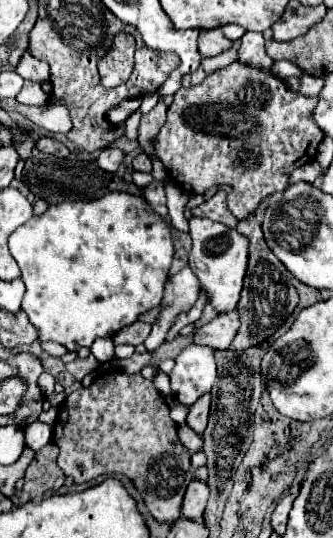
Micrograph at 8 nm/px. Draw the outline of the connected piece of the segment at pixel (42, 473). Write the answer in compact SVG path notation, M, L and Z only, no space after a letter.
M48 443L40 451L36 451L30 467L24 475L24 487L32 499L42 497L48 491L58 491L64 485L64 473L56 463L58 447L54 443Z

